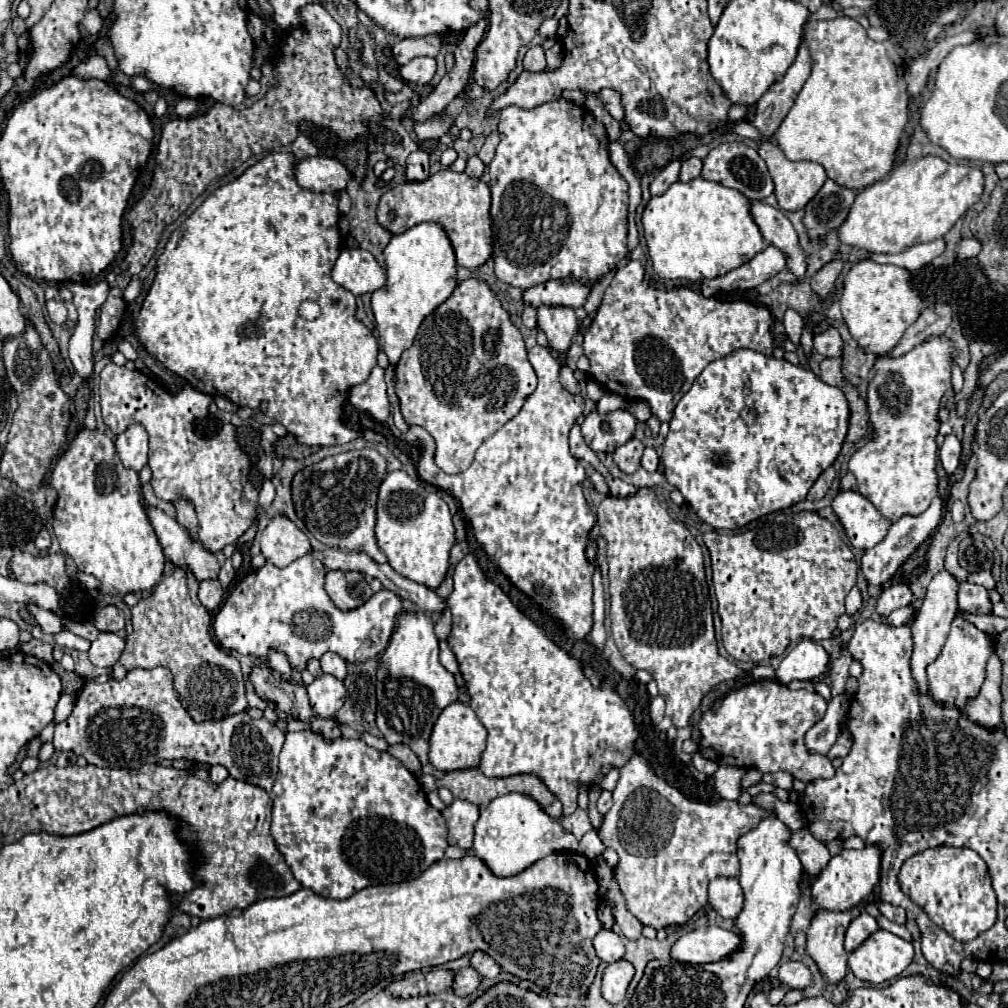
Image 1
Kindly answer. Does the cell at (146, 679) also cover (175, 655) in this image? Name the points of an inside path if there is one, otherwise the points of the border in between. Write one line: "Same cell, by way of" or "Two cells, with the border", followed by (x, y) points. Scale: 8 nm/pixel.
Two cells, with the border (113, 678), (123, 679), (127, 672), (133, 670), (133, 668), (153, 669), (160, 665), (166, 666), (173, 673), (175, 690), (179, 692), (182, 702)

